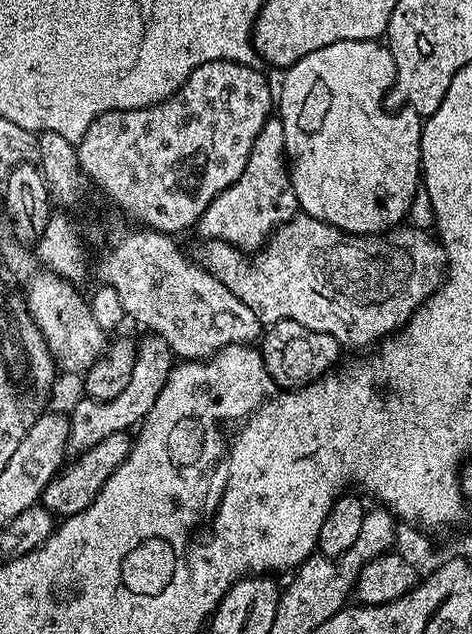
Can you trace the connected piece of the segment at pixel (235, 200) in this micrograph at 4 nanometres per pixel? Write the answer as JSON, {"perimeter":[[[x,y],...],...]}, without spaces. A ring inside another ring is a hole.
{"perimeter":[[[278,118],[268,119],[258,138],[254,138],[246,170],[242,170],[240,177],[229,188],[222,190],[222,194],[215,196],[208,209],[200,215],[198,229],[201,237],[224,240],[241,250],[259,250],[278,225],[297,215],[298,205],[286,163],[285,146],[286,134],[282,122]]]}

